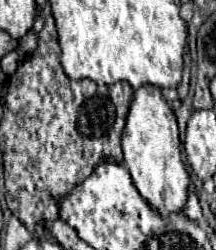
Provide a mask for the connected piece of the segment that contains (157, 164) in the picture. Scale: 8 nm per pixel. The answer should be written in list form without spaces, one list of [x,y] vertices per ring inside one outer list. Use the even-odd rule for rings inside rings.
[[[142,85],[134,91],[122,133],[122,151],[124,165],[128,167],[136,189],[158,213],[168,215],[184,207],[190,177],[180,155],[180,135],[174,111],[164,99],[160,87]]]

